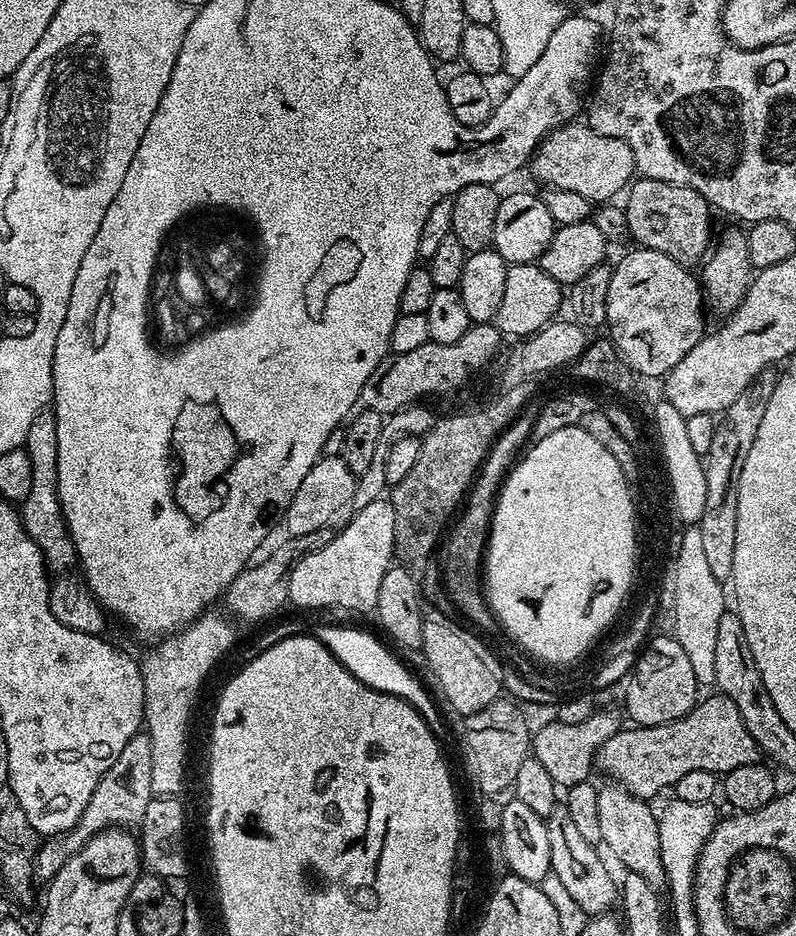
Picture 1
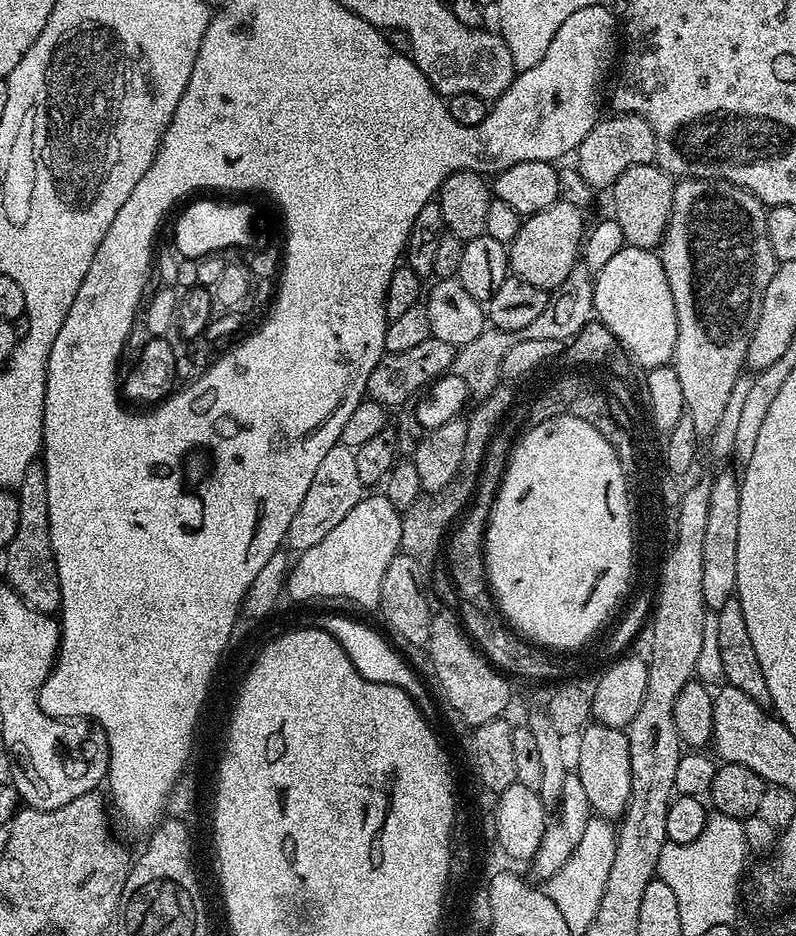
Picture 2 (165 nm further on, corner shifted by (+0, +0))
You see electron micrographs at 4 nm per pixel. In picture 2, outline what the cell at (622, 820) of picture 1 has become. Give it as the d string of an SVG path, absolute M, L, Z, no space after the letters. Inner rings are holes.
M592 722L580 733L578 743L574 774L582 778L588 805L599 819L619 821L630 798L630 746L627 731Z

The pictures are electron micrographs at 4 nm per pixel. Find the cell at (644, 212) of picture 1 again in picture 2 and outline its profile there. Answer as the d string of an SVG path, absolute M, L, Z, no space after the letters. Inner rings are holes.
M639 164L622 170L611 186L614 219L622 228L625 245L629 248L655 249L664 238L664 231L672 213L673 177L659 164Z

